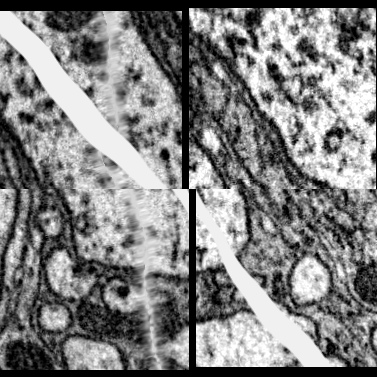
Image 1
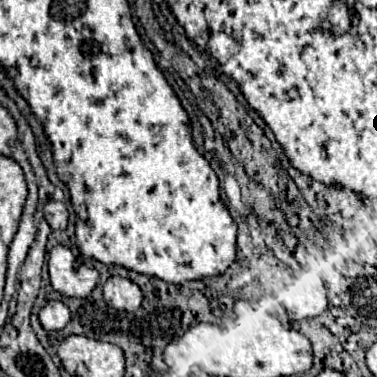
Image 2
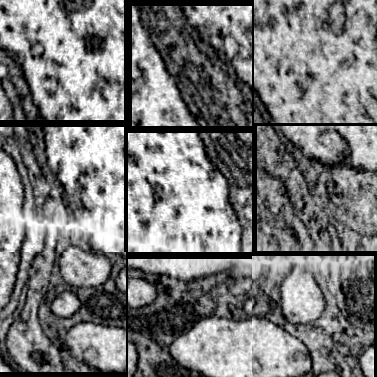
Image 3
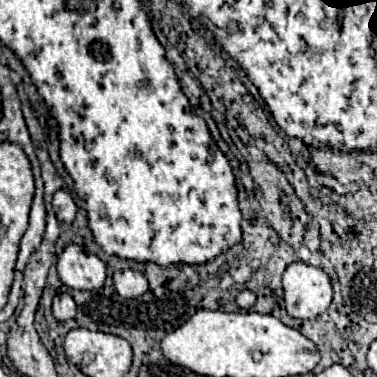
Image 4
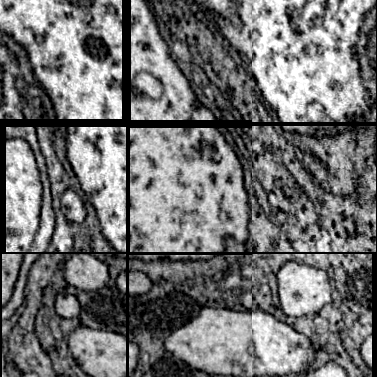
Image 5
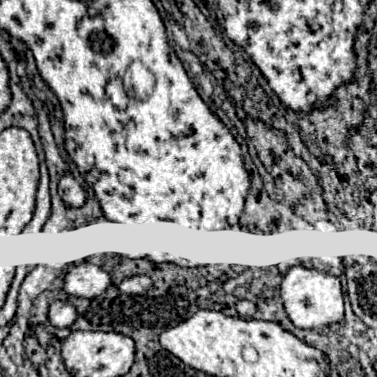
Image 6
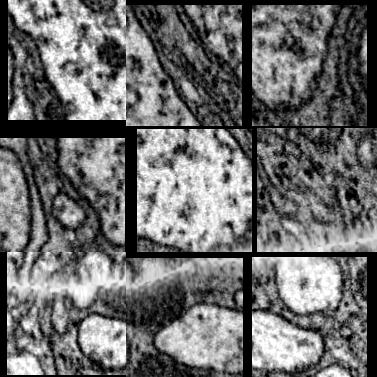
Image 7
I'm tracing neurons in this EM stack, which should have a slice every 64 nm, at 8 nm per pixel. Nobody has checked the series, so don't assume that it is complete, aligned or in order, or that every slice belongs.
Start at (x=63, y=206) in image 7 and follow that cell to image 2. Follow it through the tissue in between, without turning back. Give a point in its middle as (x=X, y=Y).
(x=56, y=213)

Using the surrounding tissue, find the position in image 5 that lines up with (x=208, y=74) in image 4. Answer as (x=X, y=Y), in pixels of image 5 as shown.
(x=211, y=68)

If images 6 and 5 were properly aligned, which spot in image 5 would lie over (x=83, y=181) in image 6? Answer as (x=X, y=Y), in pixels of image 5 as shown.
(x=87, y=192)

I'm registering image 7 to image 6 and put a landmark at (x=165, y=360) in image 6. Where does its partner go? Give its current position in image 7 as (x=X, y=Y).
(x=157, y=363)

